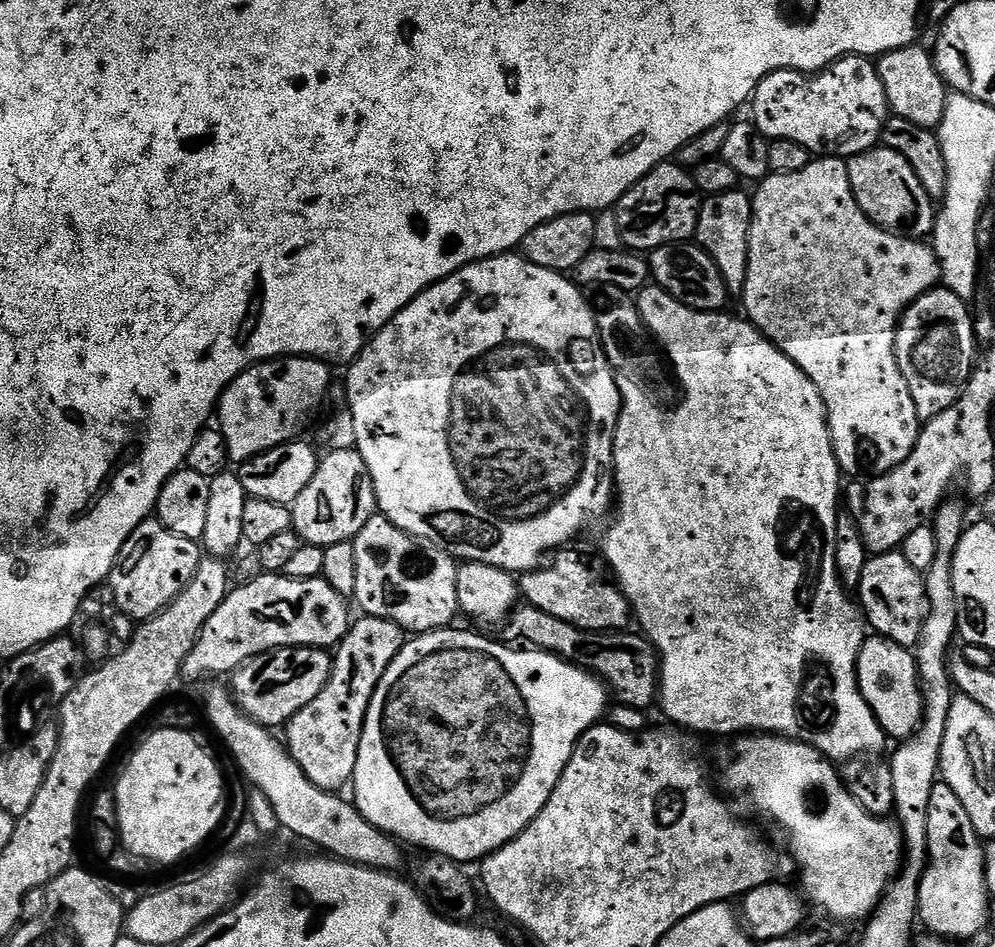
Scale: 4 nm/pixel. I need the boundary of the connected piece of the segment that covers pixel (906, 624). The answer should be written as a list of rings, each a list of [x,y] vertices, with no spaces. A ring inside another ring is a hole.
[[[903,551],[881,552],[873,555],[862,570],[858,589],[858,603],[864,613],[867,627],[877,636],[885,636],[898,646],[912,650],[920,640],[924,620],[928,617],[928,595],[924,585],[924,576],[906,562]]]

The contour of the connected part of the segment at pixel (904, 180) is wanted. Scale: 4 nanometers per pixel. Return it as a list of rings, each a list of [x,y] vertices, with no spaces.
[[[877,146],[870,152],[863,152],[857,156],[851,157],[847,161],[848,177],[854,198],[858,202],[865,214],[872,219],[872,223],[887,232],[894,232],[897,236],[907,236],[909,238],[928,238],[932,235],[932,228],[936,224],[936,208],[934,201],[928,197],[922,182],[918,182],[918,174],[910,170],[910,162],[902,158],[892,148]]]

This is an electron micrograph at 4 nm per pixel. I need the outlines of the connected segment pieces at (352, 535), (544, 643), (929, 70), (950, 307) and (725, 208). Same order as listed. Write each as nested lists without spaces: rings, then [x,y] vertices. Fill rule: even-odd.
[[[355,448],[329,453],[328,457],[325,455],[321,459],[314,478],[310,478],[310,486],[306,486],[290,506],[296,535],[303,543],[316,544],[322,549],[355,540],[362,526],[366,526],[366,522],[378,512],[374,486],[362,454]]]
[[[525,603],[513,608],[512,615],[499,625],[498,631],[499,639],[509,646],[527,646],[538,652],[551,652],[569,664],[585,668],[603,680],[609,693],[621,704],[648,710],[657,699],[660,661],[656,647],[643,634],[632,633],[632,630],[587,632],[570,622],[562,622],[562,618],[554,618],[554,614],[546,614],[546,610]]]
[[[914,43],[907,48],[885,52],[875,61],[876,73],[882,78],[882,90],[886,90],[891,115],[906,118],[906,122],[914,122],[914,126],[936,130],[942,122],[950,89],[938,74],[931,51],[920,47],[919,43]]]
[[[937,286],[922,294],[900,317],[900,325],[896,327],[896,361],[902,370],[902,378],[906,378],[906,386],[910,386],[910,394],[914,398],[916,413],[921,421],[928,421],[946,406],[954,406],[954,402],[962,394],[977,359],[978,341],[974,327],[973,313],[968,313],[969,305],[958,294],[948,288]]]
[[[733,190],[707,197],[701,203],[700,217],[696,223],[695,243],[714,258],[729,293],[743,293],[748,273],[748,239],[752,225],[752,196]]]

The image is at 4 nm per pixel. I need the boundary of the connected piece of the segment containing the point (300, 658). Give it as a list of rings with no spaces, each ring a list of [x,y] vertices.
[[[275,648],[240,665],[231,673],[230,691],[236,704],[256,724],[269,730],[287,725],[326,686],[332,677],[333,657],[323,648]]]

